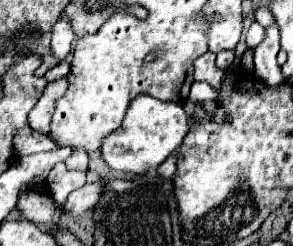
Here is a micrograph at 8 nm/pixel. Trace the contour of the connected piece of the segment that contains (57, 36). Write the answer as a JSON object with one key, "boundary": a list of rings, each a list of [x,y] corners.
{"boundary":[[[62,17],[58,23],[52,25],[52,49],[54,49],[54,55],[56,55],[60,61],[68,55],[74,37],[76,37],[76,35],[74,35],[72,25],[68,23],[66,17]]]}

